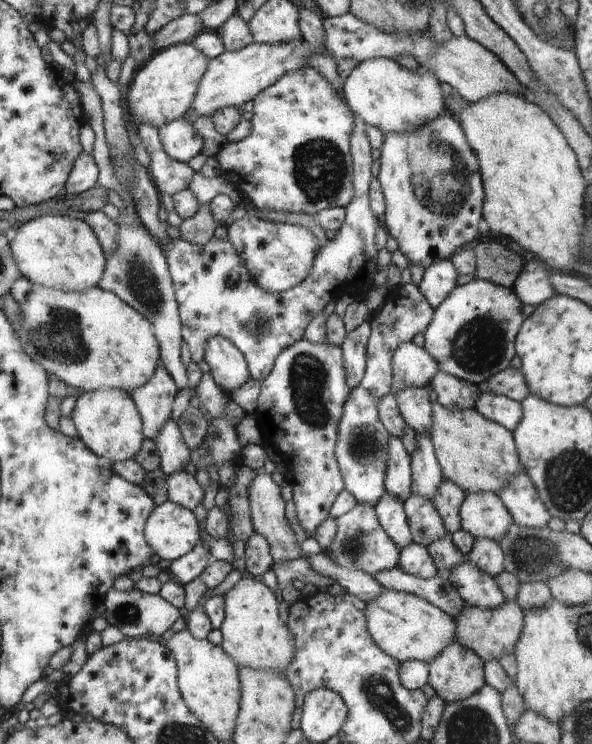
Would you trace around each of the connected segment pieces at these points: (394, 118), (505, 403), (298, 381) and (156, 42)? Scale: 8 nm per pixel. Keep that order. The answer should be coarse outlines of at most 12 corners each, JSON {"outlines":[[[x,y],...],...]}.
{"outlines":[[[363,60],[348,108],[385,135],[448,114],[430,68]],[[480,393],[475,409],[484,418],[514,432],[521,403],[507,396]],[[299,340],[260,383],[263,445],[312,535],[344,489],[342,349]],[[180,15],[152,38],[152,50],[191,43],[204,32],[200,16]]]}

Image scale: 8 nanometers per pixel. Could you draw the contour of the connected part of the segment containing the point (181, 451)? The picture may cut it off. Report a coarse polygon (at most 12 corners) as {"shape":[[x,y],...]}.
{"shape":[[164,422],[153,440],[166,476],[186,470],[190,449],[177,422]]}

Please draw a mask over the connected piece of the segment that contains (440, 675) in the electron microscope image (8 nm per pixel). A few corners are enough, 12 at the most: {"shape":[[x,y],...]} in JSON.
{"shape":[[455,640],[430,660],[445,703],[485,685],[482,659]]}

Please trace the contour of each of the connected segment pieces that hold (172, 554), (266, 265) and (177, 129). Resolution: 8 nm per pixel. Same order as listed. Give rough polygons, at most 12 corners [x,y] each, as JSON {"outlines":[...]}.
{"outlines":[[[155,505],[144,525],[153,552],[168,562],[200,542],[194,513]],[[244,216],[227,236],[253,280],[283,293],[320,245],[305,226]],[[186,118],[164,124],[168,158],[187,164],[202,150],[202,136]]]}

